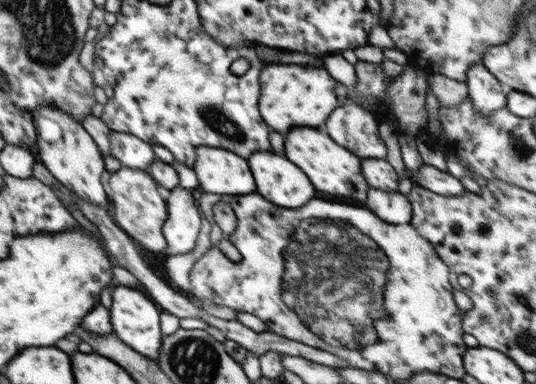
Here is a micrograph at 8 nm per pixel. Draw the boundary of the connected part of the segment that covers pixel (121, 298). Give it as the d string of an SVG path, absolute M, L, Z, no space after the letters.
M117 285L112 288L111 293L113 302L109 312L111 312L112 332L139 354L157 360L160 357L160 348L163 339L159 327L161 313L159 307L150 297L133 287Z

